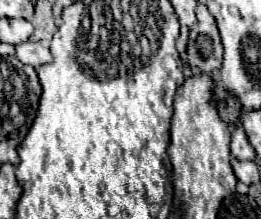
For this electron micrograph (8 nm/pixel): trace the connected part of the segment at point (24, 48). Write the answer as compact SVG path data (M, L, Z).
M23 42L17 46L17 58L23 60L23 64L31 64L33 68L39 68L43 64L49 64L53 60L47 46L39 42Z

